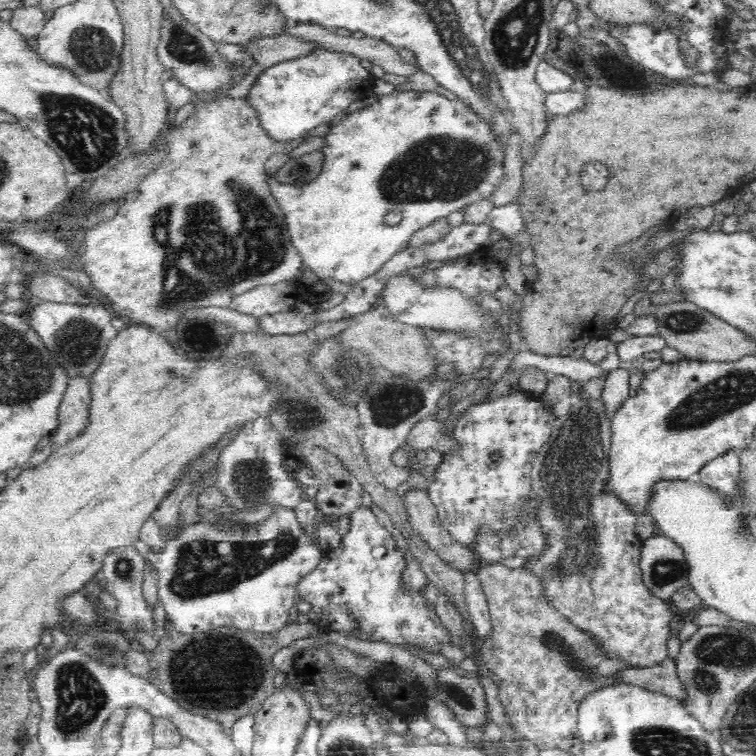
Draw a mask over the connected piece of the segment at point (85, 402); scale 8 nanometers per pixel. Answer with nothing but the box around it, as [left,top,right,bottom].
[50,375,90,446]

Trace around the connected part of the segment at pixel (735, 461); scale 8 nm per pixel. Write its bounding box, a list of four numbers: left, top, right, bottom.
[697,449,741,497]

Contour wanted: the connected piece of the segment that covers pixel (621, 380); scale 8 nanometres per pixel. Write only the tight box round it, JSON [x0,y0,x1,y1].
[601,365,630,419]

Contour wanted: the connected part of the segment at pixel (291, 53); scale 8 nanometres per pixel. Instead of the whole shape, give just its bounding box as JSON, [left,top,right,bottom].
[226,34,320,98]

